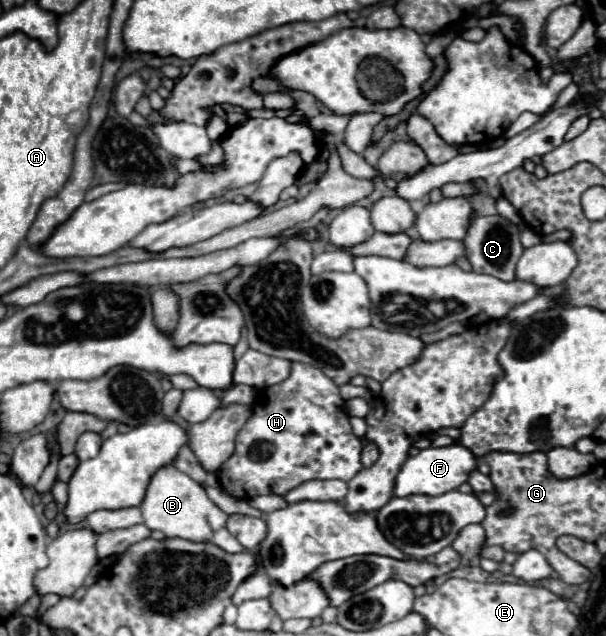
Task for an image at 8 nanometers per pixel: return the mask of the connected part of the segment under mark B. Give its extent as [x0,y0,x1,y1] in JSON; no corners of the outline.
[141,465,229,541]

